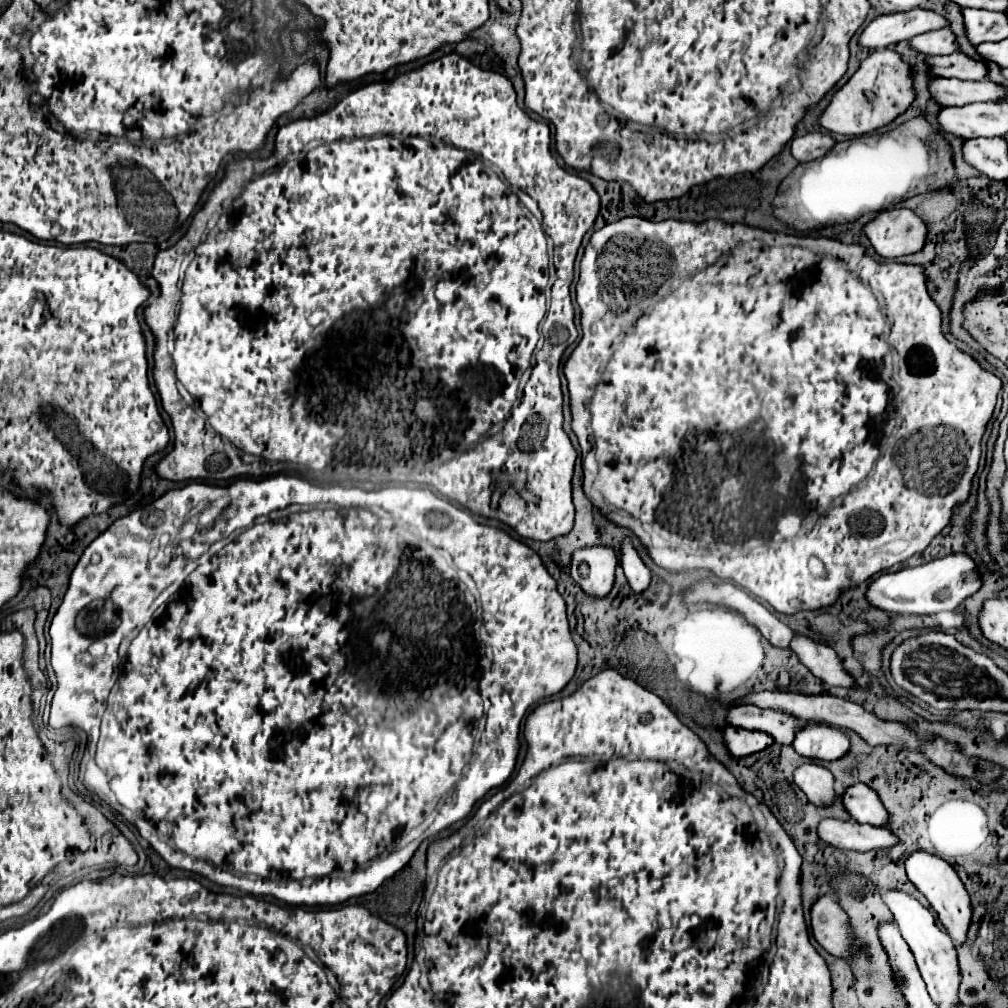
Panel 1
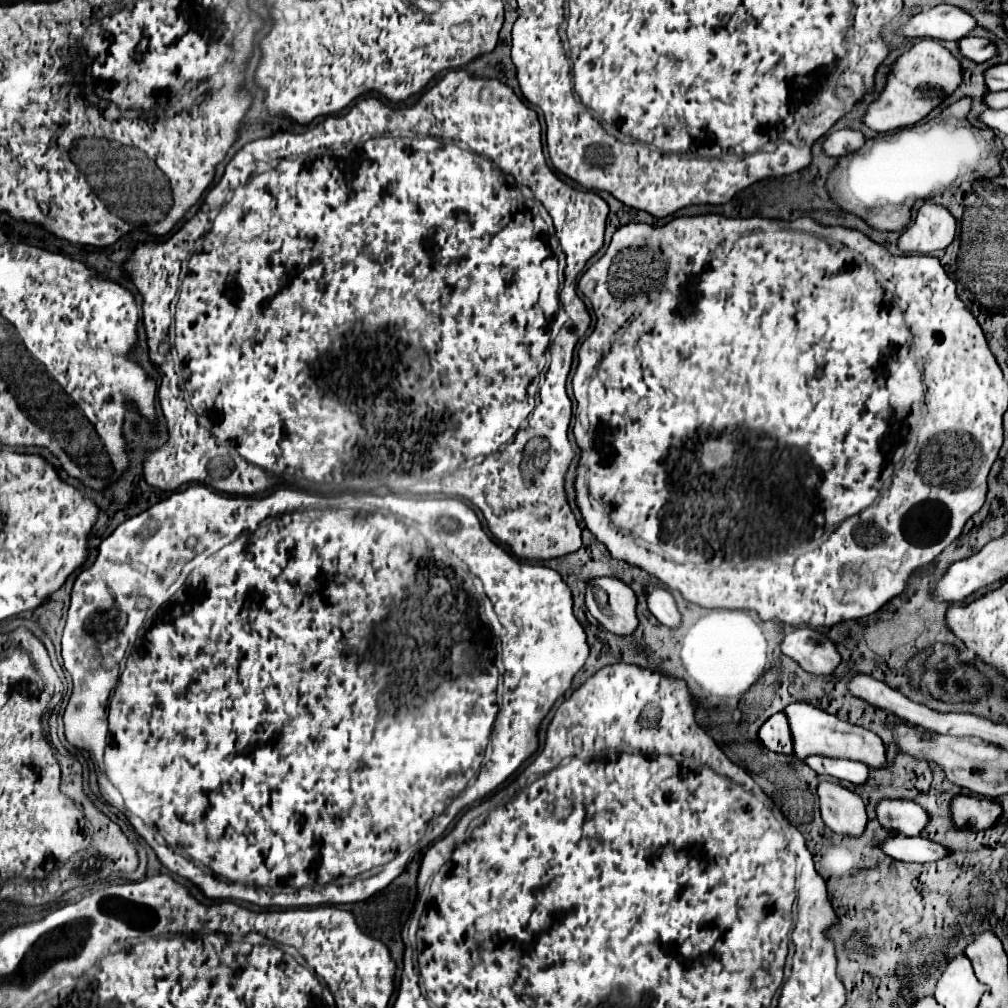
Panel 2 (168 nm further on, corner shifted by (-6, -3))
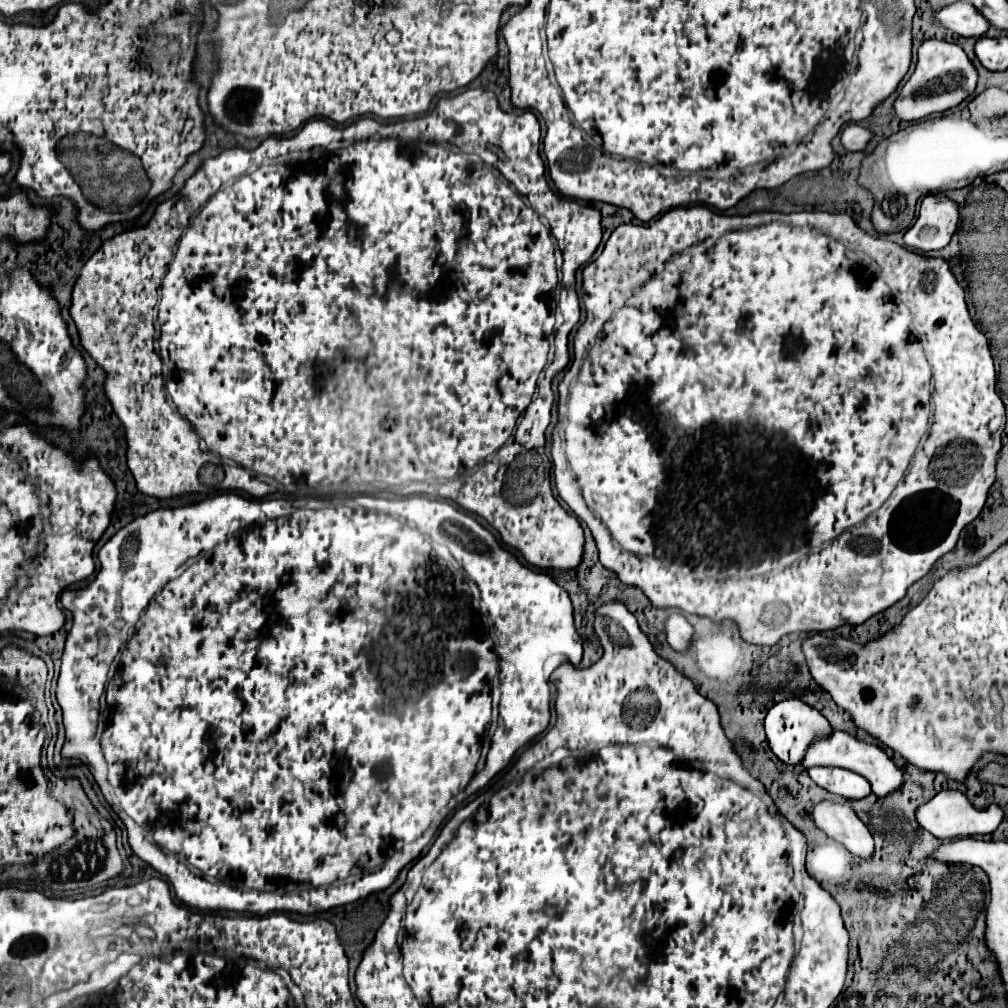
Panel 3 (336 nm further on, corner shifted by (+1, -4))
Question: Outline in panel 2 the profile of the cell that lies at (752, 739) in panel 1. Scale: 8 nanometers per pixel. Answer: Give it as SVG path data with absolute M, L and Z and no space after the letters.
M781 711L781 713L769 717L759 731L759 739L763 741L763 745L769 751L791 755L793 753L793 737L791 737L787 715Z

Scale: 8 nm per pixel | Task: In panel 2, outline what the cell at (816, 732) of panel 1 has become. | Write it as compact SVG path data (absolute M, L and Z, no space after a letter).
M821 757L805 759L805 763L819 775L829 775L837 781L847 781L851 785L863 785L869 779L869 769L863 763L847 759L821 759Z

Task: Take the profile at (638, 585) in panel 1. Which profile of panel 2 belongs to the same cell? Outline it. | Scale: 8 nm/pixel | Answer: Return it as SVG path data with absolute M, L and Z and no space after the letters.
M651 587L647 595L647 605L661 625L671 627L671 629L681 625L681 613L669 591L663 591L661 587Z

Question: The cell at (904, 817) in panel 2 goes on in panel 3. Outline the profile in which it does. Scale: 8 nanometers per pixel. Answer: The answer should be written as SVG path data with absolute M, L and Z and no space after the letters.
M942 790L938 792L934 798L926 800L920 810L916 810L916 822L932 832L936 838L940 840L952 840L952 838L958 838L958 836L976 836L976 834L992 834L998 824L1002 822L1002 808L998 804L988 804L984 808L978 808L974 806L968 796L960 790Z

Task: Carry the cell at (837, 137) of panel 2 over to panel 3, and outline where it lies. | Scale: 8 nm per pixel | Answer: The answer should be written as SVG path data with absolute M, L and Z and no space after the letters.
M848 124L844 128L844 134L840 138L840 144L848 150L848 152L858 152L858 150L864 150L868 146L872 138L872 132L862 128L860 124Z

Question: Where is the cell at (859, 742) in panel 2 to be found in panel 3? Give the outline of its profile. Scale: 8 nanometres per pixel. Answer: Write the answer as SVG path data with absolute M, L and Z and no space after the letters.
M836 728L832 730L830 736L812 740L812 744L808 746L808 752L804 754L804 760L800 764L804 768L810 768L810 766L840 766L840 768L854 770L856 774L862 774L872 784L872 792L876 796L886 796L888 792L898 790L900 784L904 782L902 770L886 756L886 752L880 746L870 744L870 742L862 742L856 736L852 736L848 732L840 732Z

